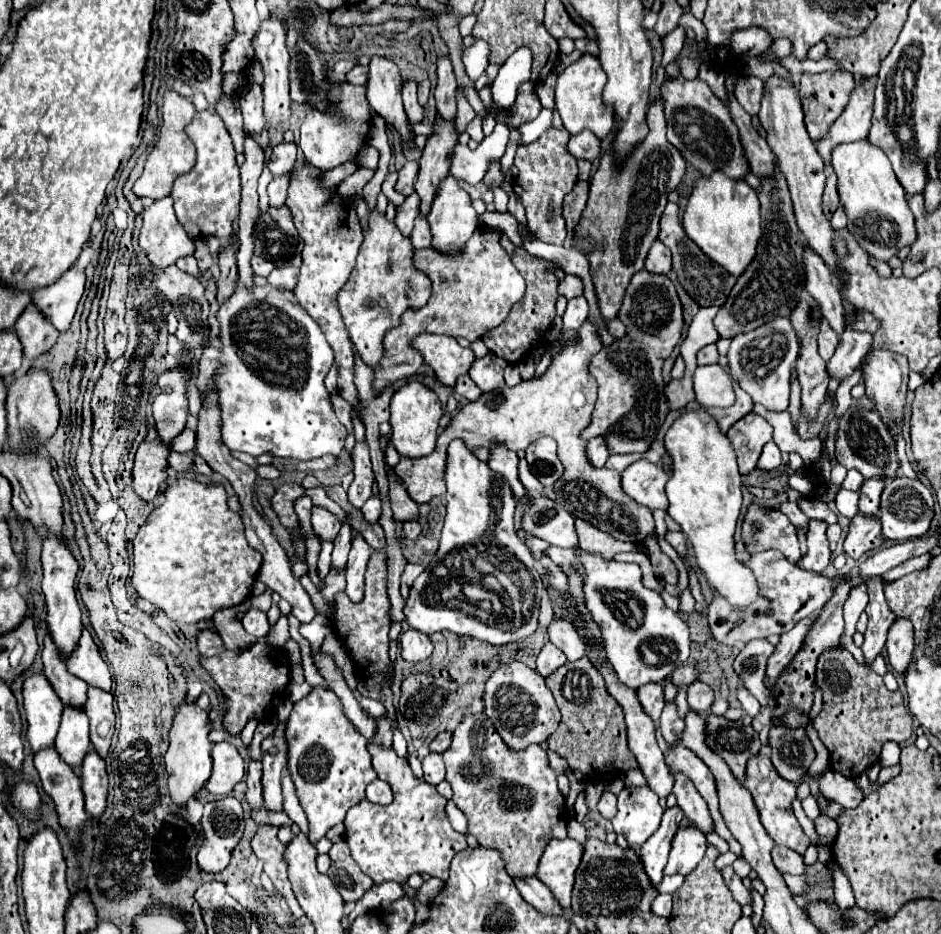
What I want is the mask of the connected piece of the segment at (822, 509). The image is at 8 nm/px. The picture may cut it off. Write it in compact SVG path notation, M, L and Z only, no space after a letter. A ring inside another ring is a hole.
M803 498L799 501L799 507L809 520L823 520L828 525L838 522L837 515L828 508L827 503L818 499Z

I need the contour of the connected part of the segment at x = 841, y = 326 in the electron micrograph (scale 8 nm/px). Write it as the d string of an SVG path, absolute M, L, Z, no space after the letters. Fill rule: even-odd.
M811 249L805 251L805 271L807 271L807 291L819 303L821 315L829 321L829 325L843 335L845 331L845 307L839 293L837 283L833 283L833 275L829 267L825 267L823 259L815 255Z

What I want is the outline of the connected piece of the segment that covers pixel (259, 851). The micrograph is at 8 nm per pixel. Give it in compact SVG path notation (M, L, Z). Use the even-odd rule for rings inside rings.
M259 827L251 845L253 845L253 853L257 855L257 859L263 861L263 871L269 875L269 879L273 881L277 891L287 899L291 913L295 917L301 917L303 911L301 911L301 907L293 895L291 883L287 879L285 859L283 859L285 845L281 845L277 839L277 827Z

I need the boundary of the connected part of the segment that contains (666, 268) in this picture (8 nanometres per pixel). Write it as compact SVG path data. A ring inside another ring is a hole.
M659 239L649 249L645 269L649 273L659 273L659 275L667 275L671 271L671 251Z

